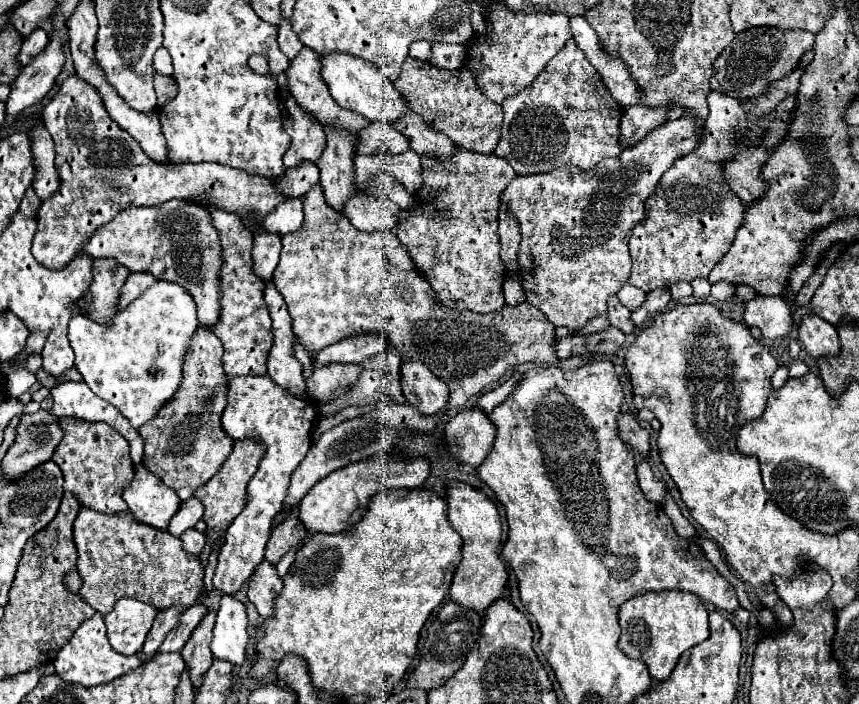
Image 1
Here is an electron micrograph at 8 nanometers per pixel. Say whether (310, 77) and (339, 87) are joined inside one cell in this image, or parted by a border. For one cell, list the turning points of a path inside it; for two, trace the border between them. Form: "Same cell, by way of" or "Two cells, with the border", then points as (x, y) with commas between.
Two cells, with the border (319, 54), (321, 61), (320, 75), (328, 86), (332, 99), (340, 107), (363, 115), (371, 123)

